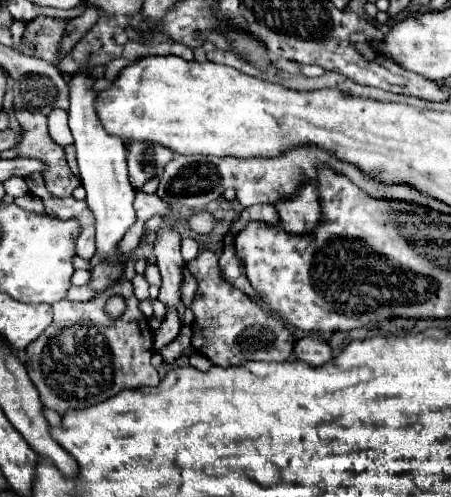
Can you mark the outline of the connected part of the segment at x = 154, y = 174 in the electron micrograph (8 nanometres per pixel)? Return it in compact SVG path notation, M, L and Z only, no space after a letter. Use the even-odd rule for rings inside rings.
M126 140L126 162L128 162L128 176L132 188L140 190L150 178L160 178L160 172L164 172L164 166L174 158L170 148L164 148L162 144L144 144Z

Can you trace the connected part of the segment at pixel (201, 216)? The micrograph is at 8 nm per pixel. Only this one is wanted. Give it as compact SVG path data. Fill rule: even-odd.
M202 210L202 212L192 214L192 216L188 218L188 224L190 224L190 230L196 232L196 234L210 234L210 232L214 230L214 216Z

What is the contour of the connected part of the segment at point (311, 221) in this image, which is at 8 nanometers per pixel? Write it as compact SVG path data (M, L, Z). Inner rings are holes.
M304 184L294 198L278 202L276 210L280 214L282 228L296 236L312 234L322 220L322 208L314 184Z

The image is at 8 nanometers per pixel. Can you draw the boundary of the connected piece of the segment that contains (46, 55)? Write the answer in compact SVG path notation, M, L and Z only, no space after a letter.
M40 16L34 22L30 22L24 32L24 44L34 44L34 50L36 50L36 52L30 52L30 56L42 58L54 64L58 58L58 44L64 34L64 28L66 28L66 22L56 18Z

